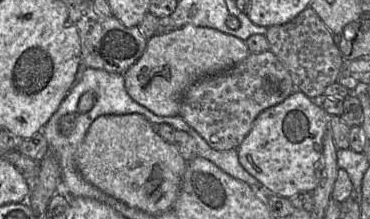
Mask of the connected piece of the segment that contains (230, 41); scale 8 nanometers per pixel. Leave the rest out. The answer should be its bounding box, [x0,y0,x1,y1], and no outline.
[123,24,249,116]

